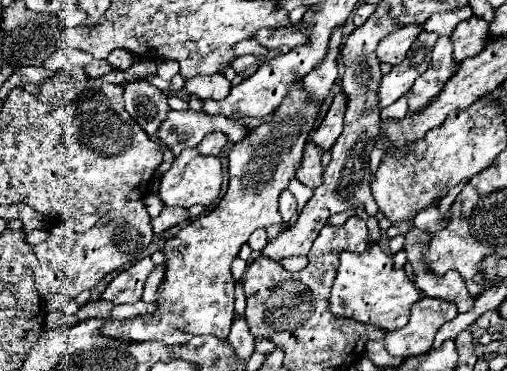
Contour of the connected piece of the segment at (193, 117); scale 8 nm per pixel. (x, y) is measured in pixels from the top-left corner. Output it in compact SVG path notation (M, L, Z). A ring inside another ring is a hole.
M171 110L155 132L155 138L161 140L161 144L165 144L177 156L183 148L197 146L209 132L221 130L229 136L229 142L239 142L239 138L245 138L245 134L253 130L253 126L259 126L263 122L271 122L271 116L261 120L249 116L231 120L223 116L207 116L193 110Z

